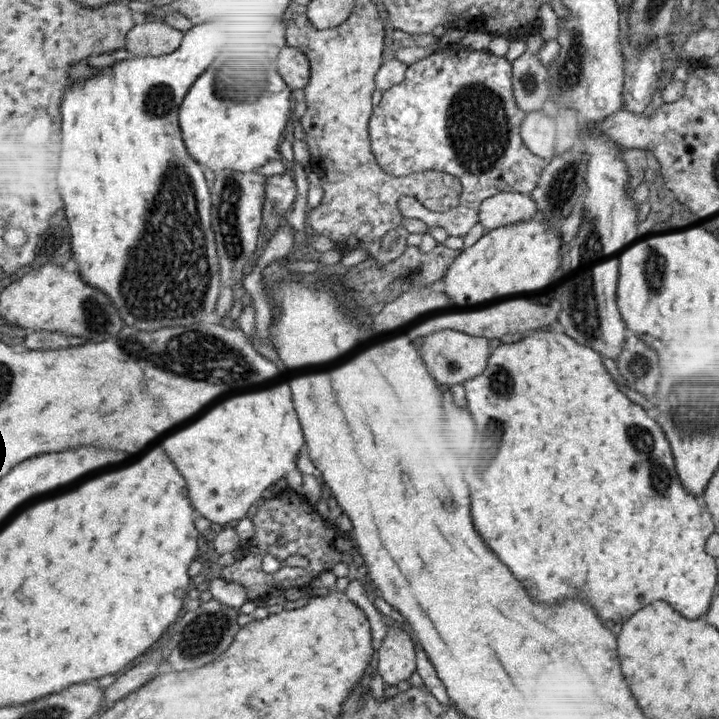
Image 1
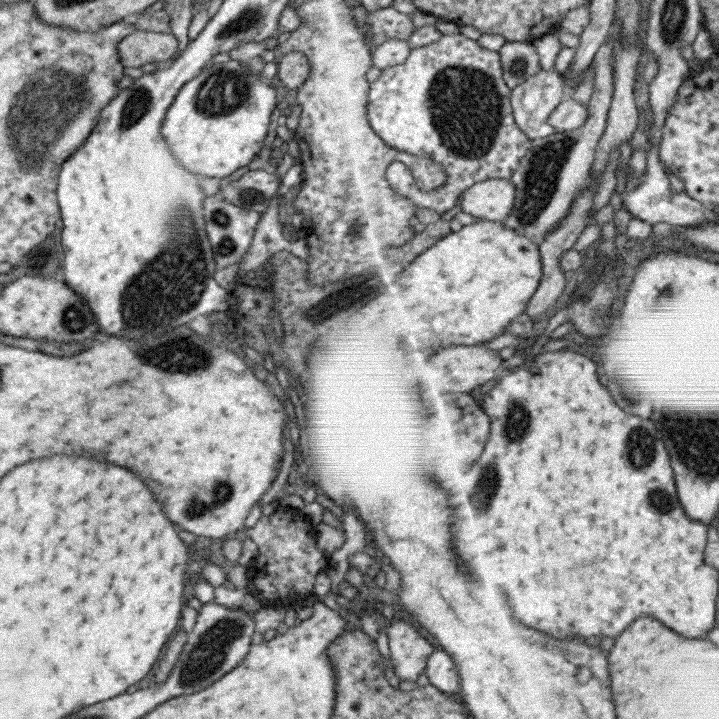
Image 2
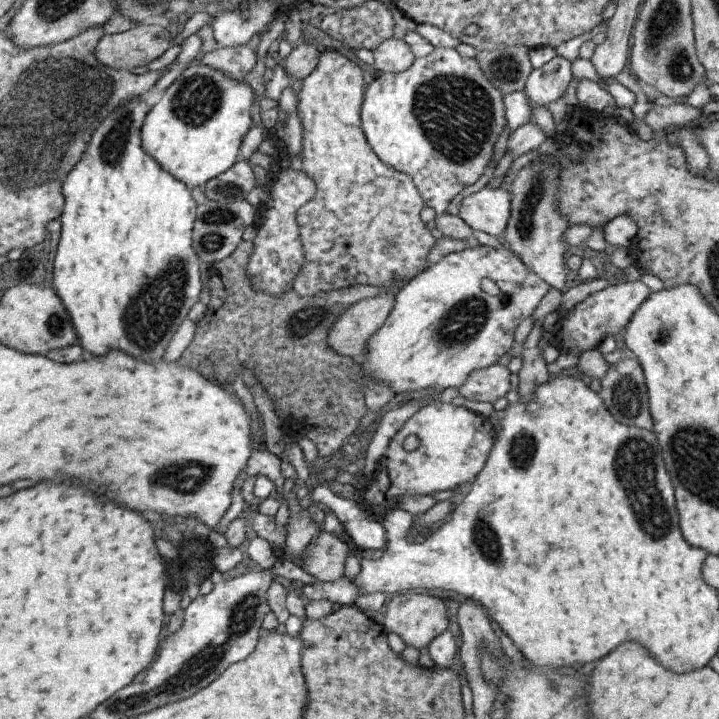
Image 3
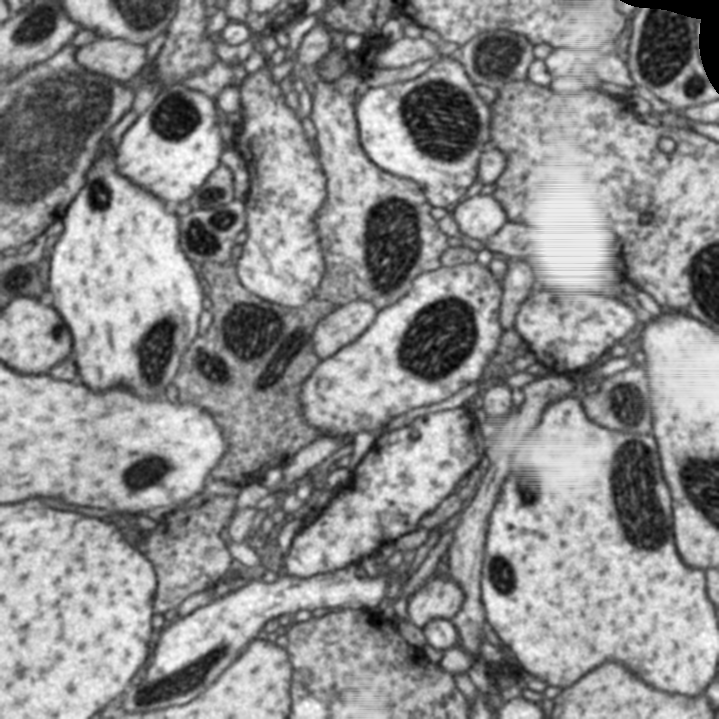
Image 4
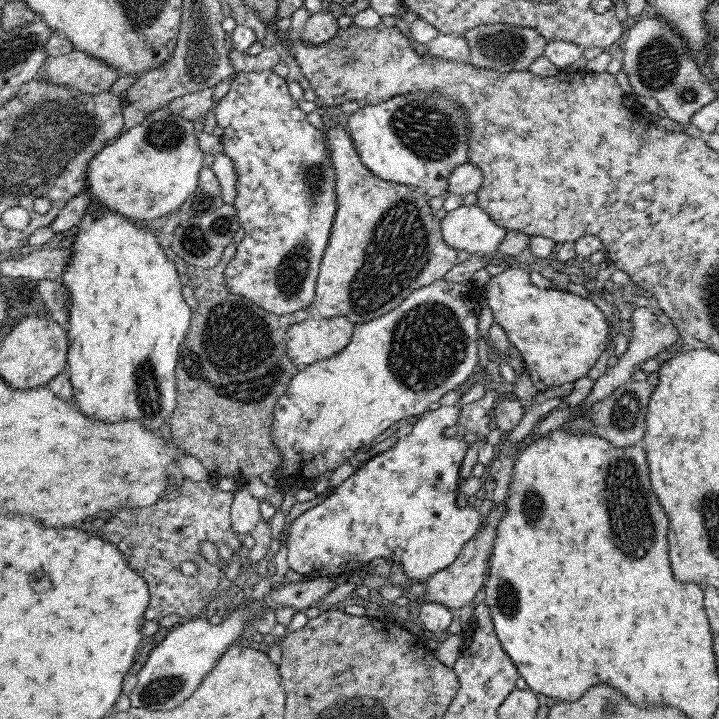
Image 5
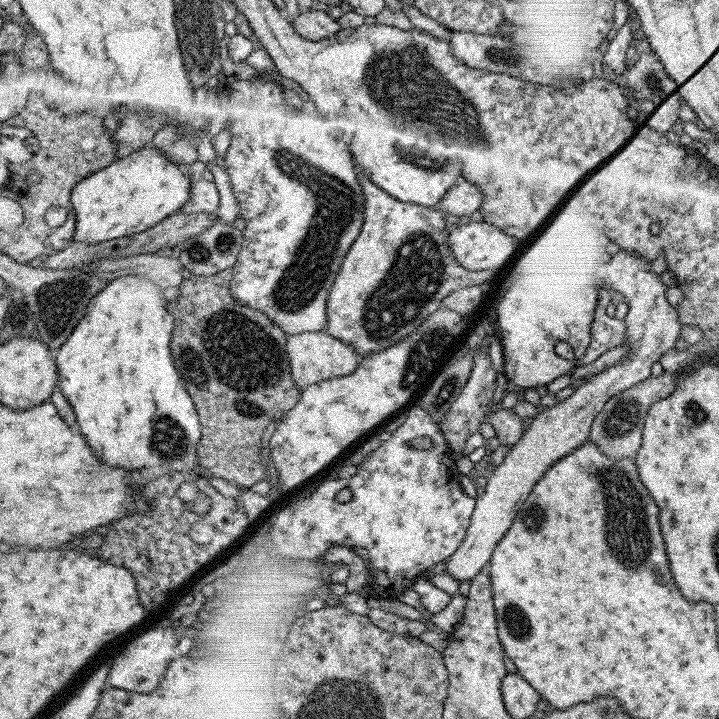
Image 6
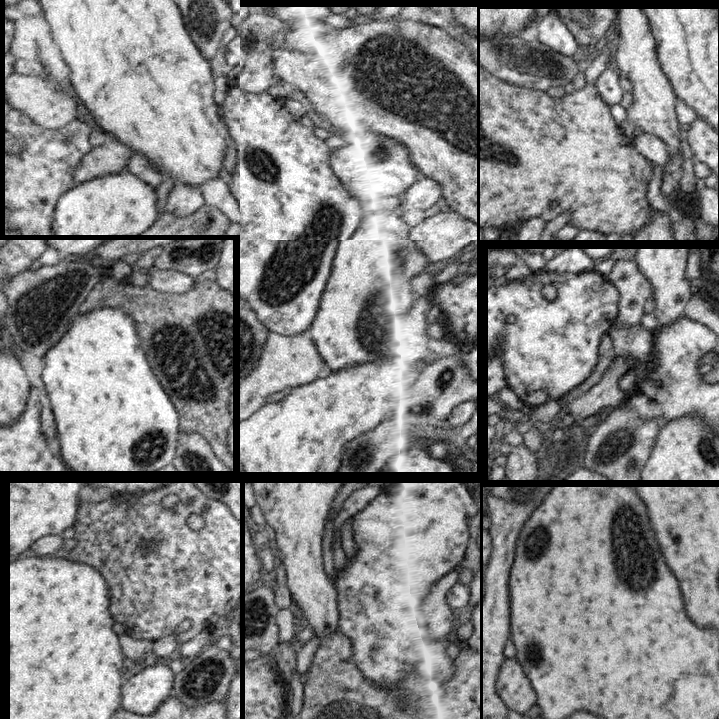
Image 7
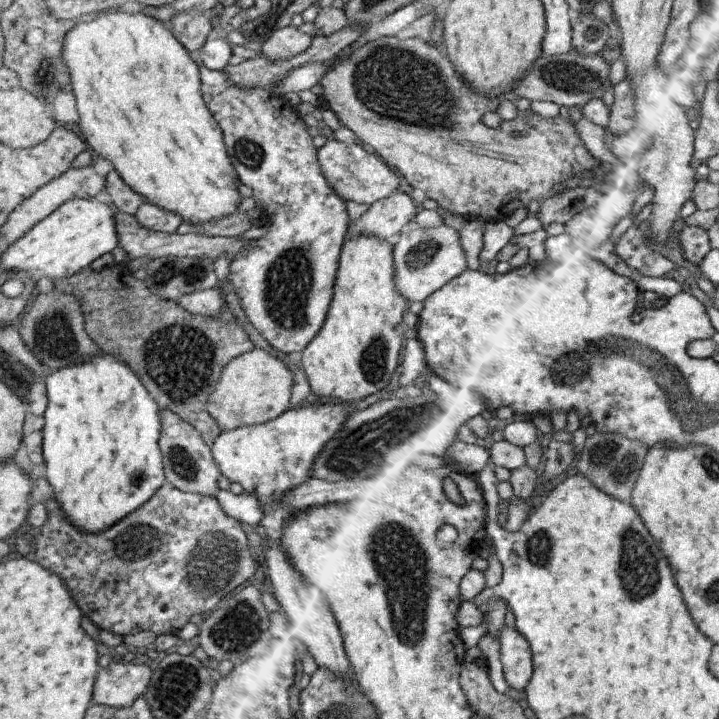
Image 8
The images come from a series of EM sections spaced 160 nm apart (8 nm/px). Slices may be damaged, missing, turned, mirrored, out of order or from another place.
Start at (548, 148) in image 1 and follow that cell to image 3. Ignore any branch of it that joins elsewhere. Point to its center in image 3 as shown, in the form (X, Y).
(546, 85)

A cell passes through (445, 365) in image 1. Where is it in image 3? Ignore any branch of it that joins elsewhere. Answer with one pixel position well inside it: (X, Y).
(487, 385)

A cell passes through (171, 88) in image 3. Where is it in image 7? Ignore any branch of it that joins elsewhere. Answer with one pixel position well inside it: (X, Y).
(98, 215)

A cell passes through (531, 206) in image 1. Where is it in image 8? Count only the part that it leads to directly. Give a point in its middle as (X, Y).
(425, 260)

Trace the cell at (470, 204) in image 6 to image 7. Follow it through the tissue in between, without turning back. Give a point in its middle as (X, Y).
(423, 194)

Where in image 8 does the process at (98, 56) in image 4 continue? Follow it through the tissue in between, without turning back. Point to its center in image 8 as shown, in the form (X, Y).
(13, 116)

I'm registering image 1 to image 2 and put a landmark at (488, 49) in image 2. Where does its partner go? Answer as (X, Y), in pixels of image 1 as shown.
(495, 65)

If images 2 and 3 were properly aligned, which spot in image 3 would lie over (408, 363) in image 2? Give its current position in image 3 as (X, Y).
(404, 357)

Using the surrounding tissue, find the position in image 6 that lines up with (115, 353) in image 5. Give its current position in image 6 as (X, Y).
(124, 357)

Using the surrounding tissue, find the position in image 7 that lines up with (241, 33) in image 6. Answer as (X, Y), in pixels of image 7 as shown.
(240, 43)

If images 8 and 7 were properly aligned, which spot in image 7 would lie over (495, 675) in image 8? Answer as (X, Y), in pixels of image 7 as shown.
(493, 681)

